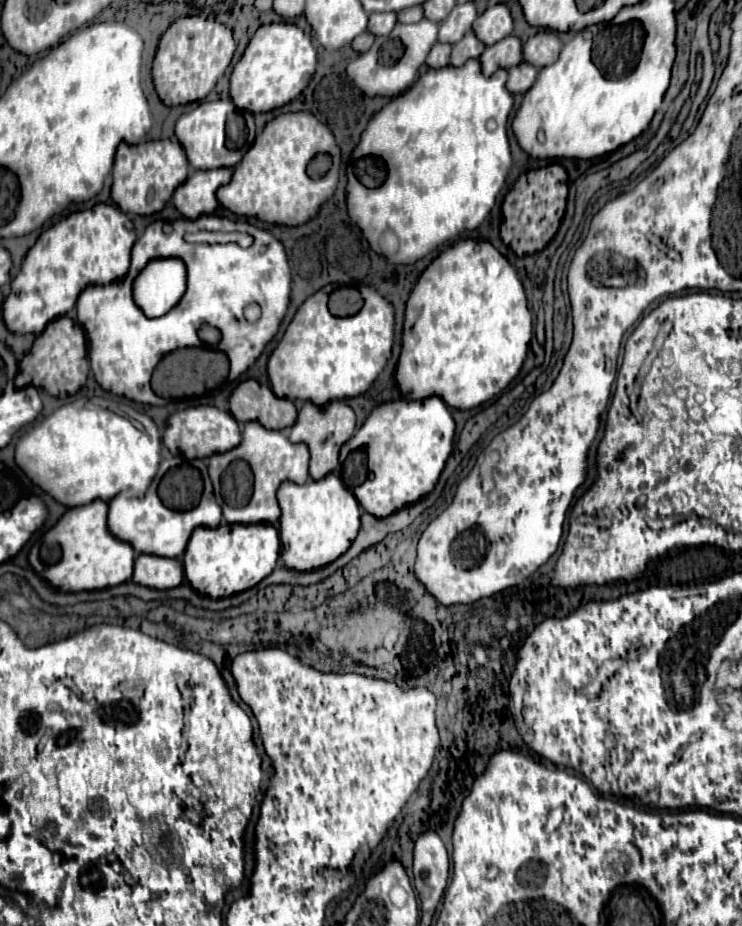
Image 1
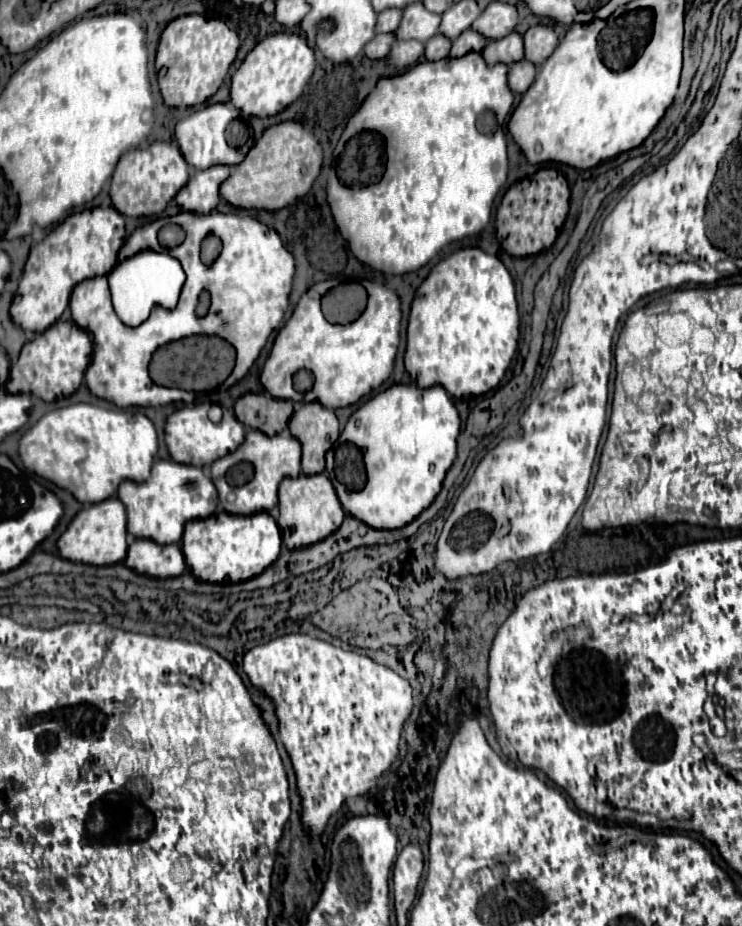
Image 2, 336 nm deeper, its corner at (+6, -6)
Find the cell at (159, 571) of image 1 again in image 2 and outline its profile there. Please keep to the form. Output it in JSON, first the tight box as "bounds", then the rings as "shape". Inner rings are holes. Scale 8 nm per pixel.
{"bounds":[125,539,185,579],"shape":[[[135,539],[129,545],[125,565],[135,573],[169,579],[185,573],[185,559],[179,545],[159,545],[151,539]]]}

